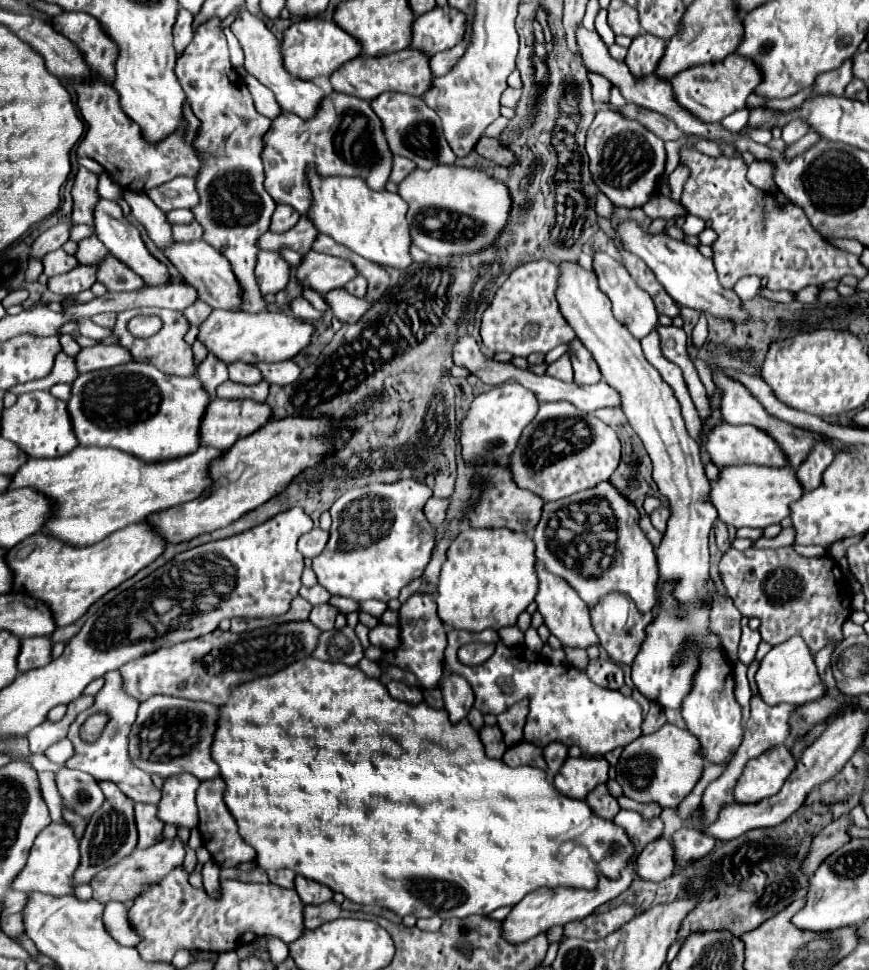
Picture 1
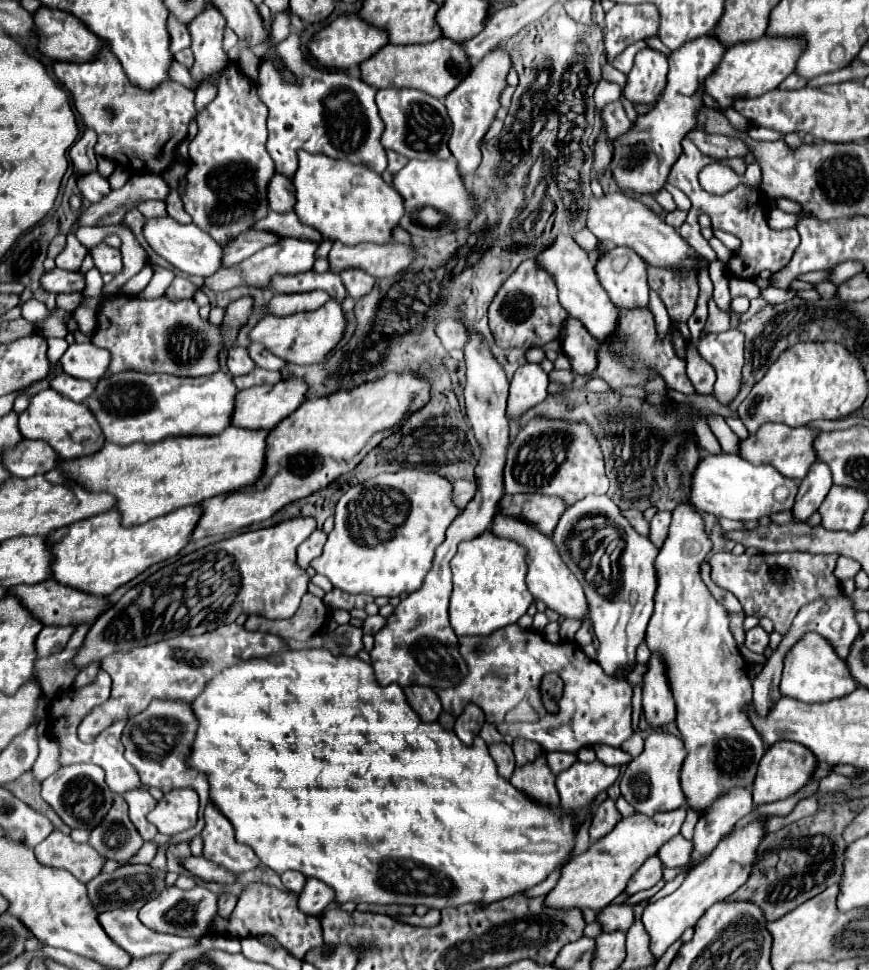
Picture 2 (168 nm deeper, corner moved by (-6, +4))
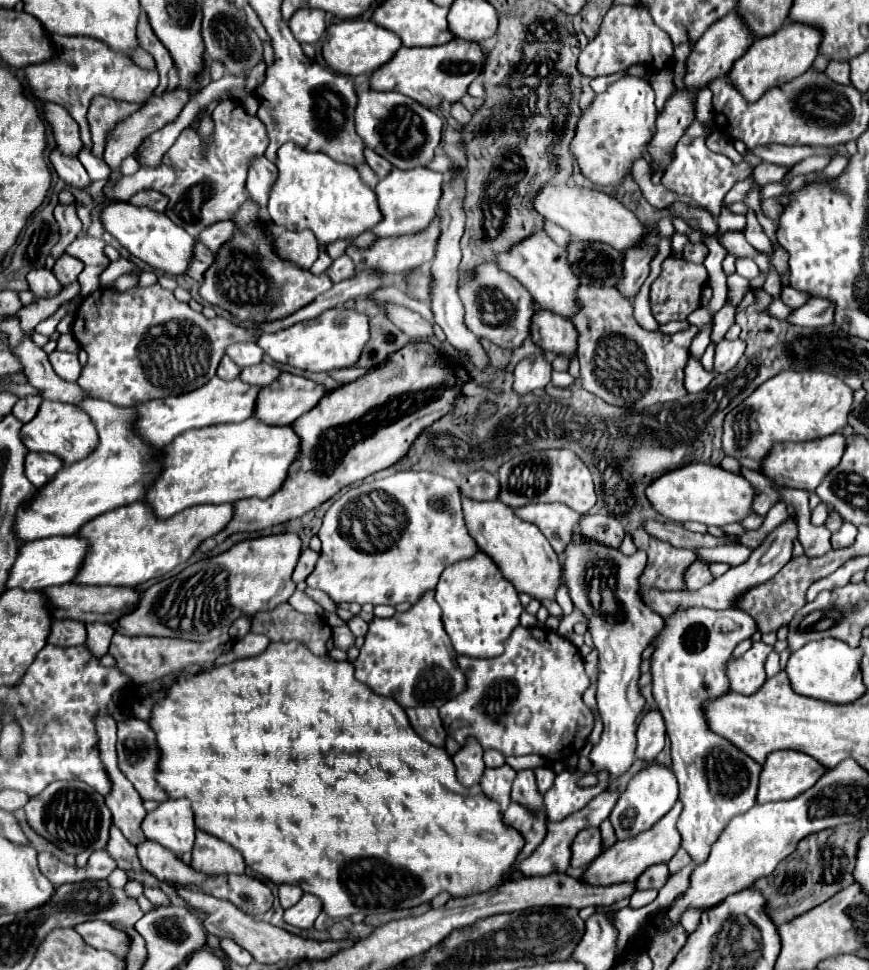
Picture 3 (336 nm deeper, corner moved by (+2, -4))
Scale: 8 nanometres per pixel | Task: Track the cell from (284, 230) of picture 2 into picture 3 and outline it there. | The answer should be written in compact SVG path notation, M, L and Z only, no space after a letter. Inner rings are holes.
M217 221L215 225L209 225L209 229L203 229L199 233L199 243L209 247L211 251L217 251L229 237L235 233L235 225L231 221Z

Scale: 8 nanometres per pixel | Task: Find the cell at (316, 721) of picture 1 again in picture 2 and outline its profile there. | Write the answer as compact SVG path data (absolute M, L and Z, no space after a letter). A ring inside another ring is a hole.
M325 649L307 651L285 651L267 659L251 659L233 665L233 669L221 671L213 677L205 691L193 701L193 711L199 719L197 739L193 743L193 753L189 765L203 771L209 777L211 795L209 799L225 813L225 817L235 827L235 837L239 843L253 847L261 863L265 863L275 873L285 873L289 869L305 873L305 877L317 877L335 889L337 903L379 903L379 905L425 905L429 909L449 909L461 907L465 903L491 905L505 897L525 893L527 889L539 885L557 869L569 861L575 849L577 835L577 811L575 809L541 809L537 801L519 793L509 781L497 773L497 765L487 751L485 741L477 735L473 745L463 745L453 729L445 729L439 721L425 723L409 707L405 693L399 685L379 685L373 667L355 657L335 657ZM535 841L557 841L559 851L544 857L536 857L533 849Z

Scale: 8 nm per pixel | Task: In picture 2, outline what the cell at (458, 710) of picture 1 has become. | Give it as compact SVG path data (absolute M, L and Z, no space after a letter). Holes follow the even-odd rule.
M467 705L461 713L461 717L455 719L455 733L457 737L465 743L465 745L471 745L473 743L473 735L479 733L481 725L483 725L485 717L481 713L481 709L477 709L477 705Z

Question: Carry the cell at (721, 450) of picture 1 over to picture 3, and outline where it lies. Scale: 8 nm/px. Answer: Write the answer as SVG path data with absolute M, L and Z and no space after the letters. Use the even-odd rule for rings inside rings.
M833 433L829 437L805 441L805 443L781 443L773 445L771 453L763 461L763 471L767 477L775 479L781 487L793 487L793 489L805 489L805 491L815 491L817 485L825 479L829 469L837 467L843 453L845 453L847 439L841 433Z

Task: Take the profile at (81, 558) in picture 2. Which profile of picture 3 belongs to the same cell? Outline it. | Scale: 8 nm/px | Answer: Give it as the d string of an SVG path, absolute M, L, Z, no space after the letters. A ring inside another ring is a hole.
M135 501L133 505L123 505L121 509L103 513L101 517L95 517L93 521L85 523L83 529L79 531L79 535L89 541L91 549L89 549L89 557L85 559L79 575L75 577L75 583L135 587L135 585L141 585L153 577L161 577L161 575L169 573L173 567L177 567L179 563L185 563L205 539L209 539L209 537L217 535L221 529L225 529L225 523L229 523L231 517L233 517L233 503L195 505L195 507L189 507L169 519L159 519L153 513L153 509L149 507L149 503L145 503L145 501Z

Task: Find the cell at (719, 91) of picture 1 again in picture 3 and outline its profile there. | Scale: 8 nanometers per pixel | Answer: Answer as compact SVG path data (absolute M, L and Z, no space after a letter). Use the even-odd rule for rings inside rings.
M789 21L777 33L757 39L747 49L747 53L741 59L737 59L737 63L729 71L729 79L735 83L735 87L743 93L747 101L757 101L767 89L777 87L805 73L819 55L819 45L821 45L821 29Z

